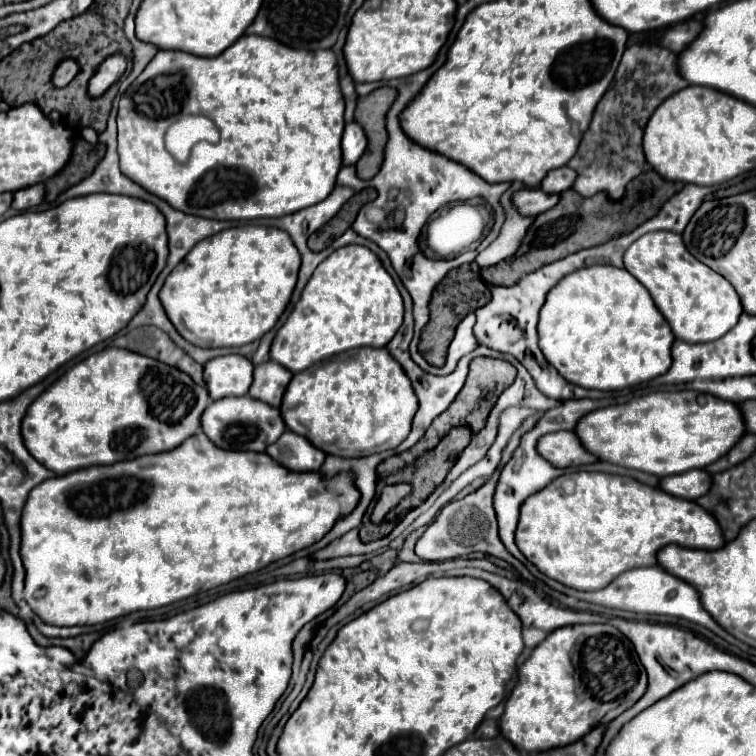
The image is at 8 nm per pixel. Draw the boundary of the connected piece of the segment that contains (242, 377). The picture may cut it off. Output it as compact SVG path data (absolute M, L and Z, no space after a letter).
M242 354L218 356L204 366L204 380L214 400L226 396L244 396L252 384L254 364Z

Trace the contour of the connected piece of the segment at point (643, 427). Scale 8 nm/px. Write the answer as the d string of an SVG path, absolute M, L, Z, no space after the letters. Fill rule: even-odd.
M694 390L654 392L624 406L610 406L586 414L576 430L582 444L600 460L636 468L660 478L706 468L746 434L740 404Z

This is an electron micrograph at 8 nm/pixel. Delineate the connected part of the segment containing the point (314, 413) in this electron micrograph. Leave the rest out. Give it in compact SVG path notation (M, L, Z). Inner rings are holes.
M362 346L348 360L318 362L298 372L286 388L280 410L286 428L300 432L316 448L326 454L360 458L394 450L406 440L418 398L410 378L386 348Z

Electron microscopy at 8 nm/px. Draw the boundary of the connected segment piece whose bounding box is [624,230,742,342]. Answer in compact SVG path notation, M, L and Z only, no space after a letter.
M662 230L638 238L624 254L624 268L644 284L678 340L718 340L736 326L742 314L740 298L734 286L724 276L696 260L686 250L682 236L676 232Z

